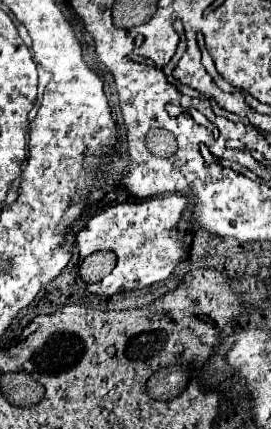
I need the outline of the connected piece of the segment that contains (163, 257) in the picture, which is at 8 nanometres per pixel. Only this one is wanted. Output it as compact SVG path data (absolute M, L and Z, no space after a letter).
M181 193L165 195L165 197L149 197L139 201L127 201L121 205L113 205L99 215L95 215L79 233L77 233L77 247L81 259L109 249L117 255L117 265L113 273L103 277L99 283L87 285L91 293L97 295L115 295L131 289L143 289L153 283L165 281L173 269L181 263L185 255L185 245L179 235L179 221L187 209L189 201Z

